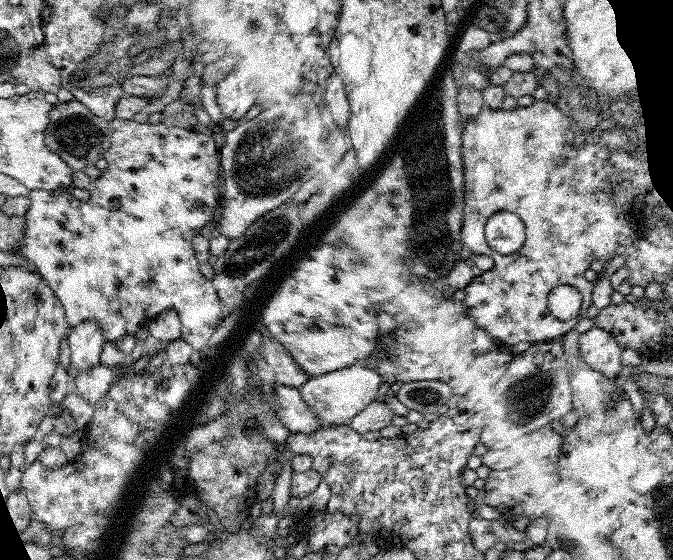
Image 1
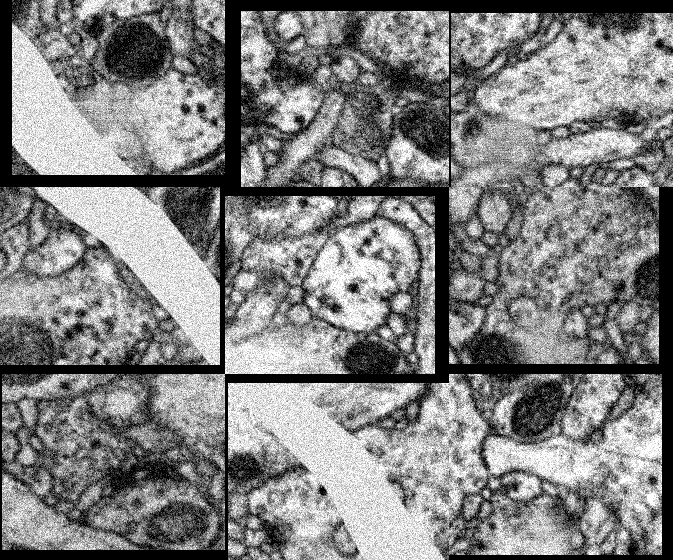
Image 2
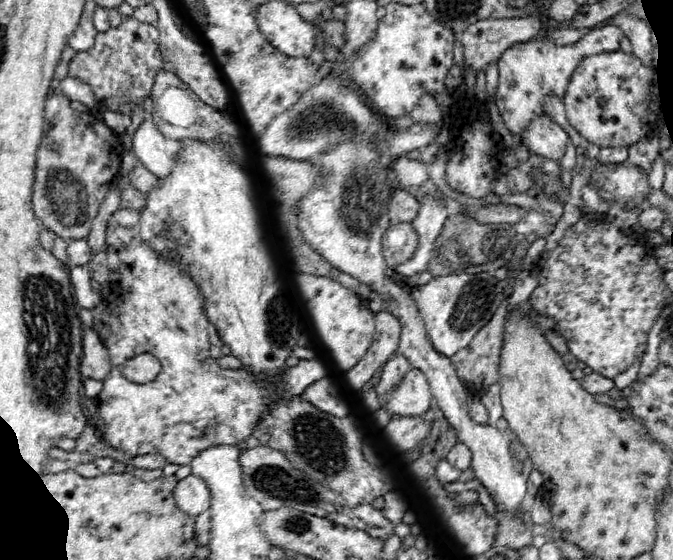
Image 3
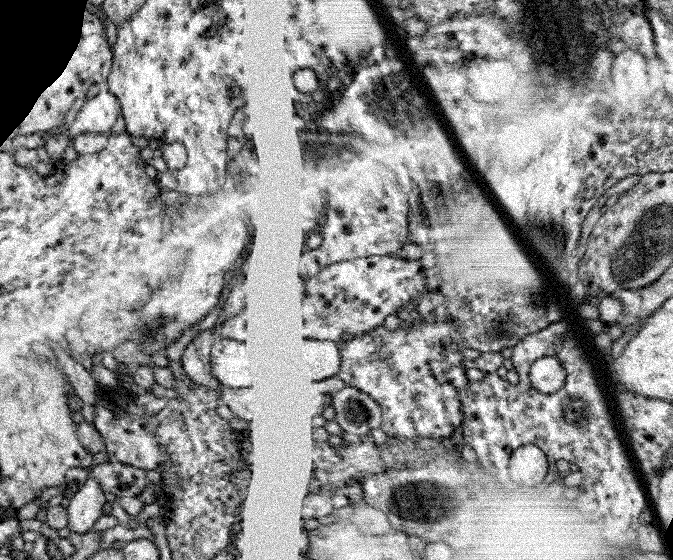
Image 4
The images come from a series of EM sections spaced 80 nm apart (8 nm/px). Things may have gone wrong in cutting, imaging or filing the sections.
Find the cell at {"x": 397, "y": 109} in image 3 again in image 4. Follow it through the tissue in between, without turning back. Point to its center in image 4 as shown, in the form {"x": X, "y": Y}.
{"x": 176, "y": 73}

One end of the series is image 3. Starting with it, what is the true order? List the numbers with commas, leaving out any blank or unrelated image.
3, 2, 1, 4

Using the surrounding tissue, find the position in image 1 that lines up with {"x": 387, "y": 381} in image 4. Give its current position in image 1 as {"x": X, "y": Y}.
{"x": 432, "y": 362}

